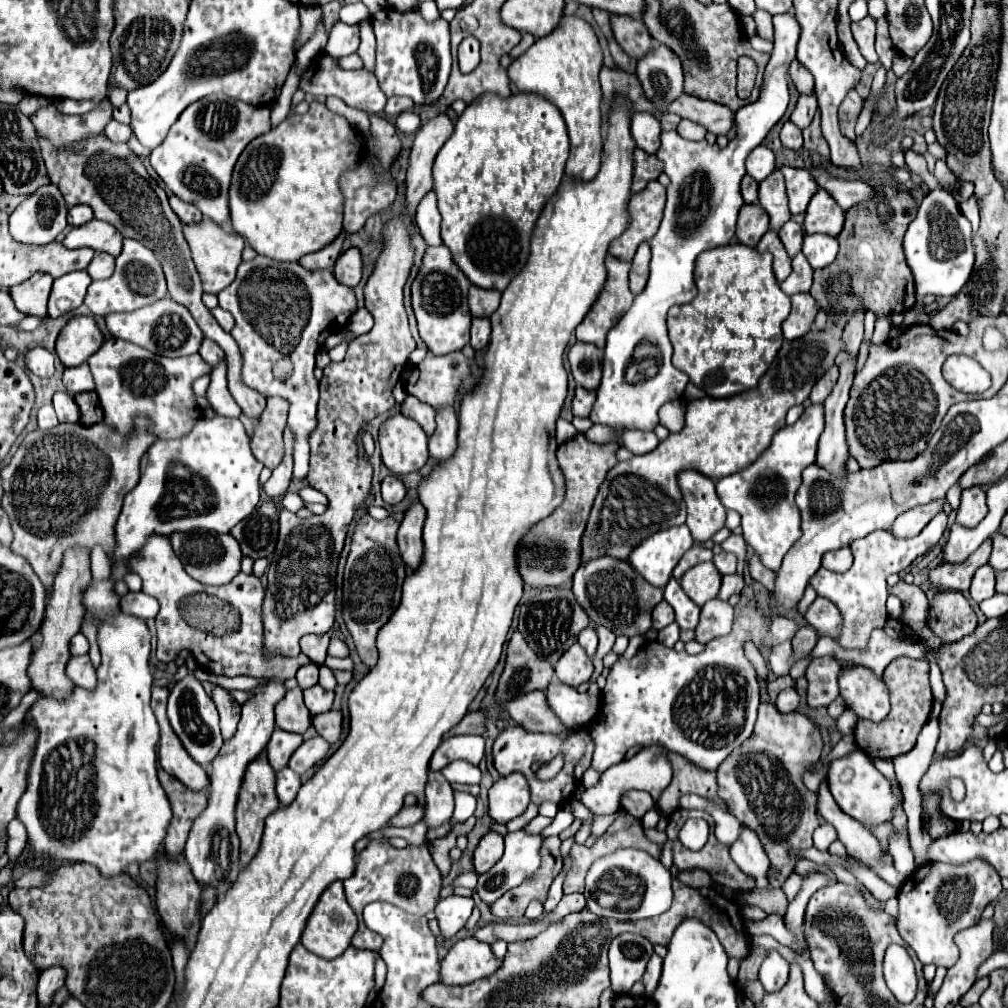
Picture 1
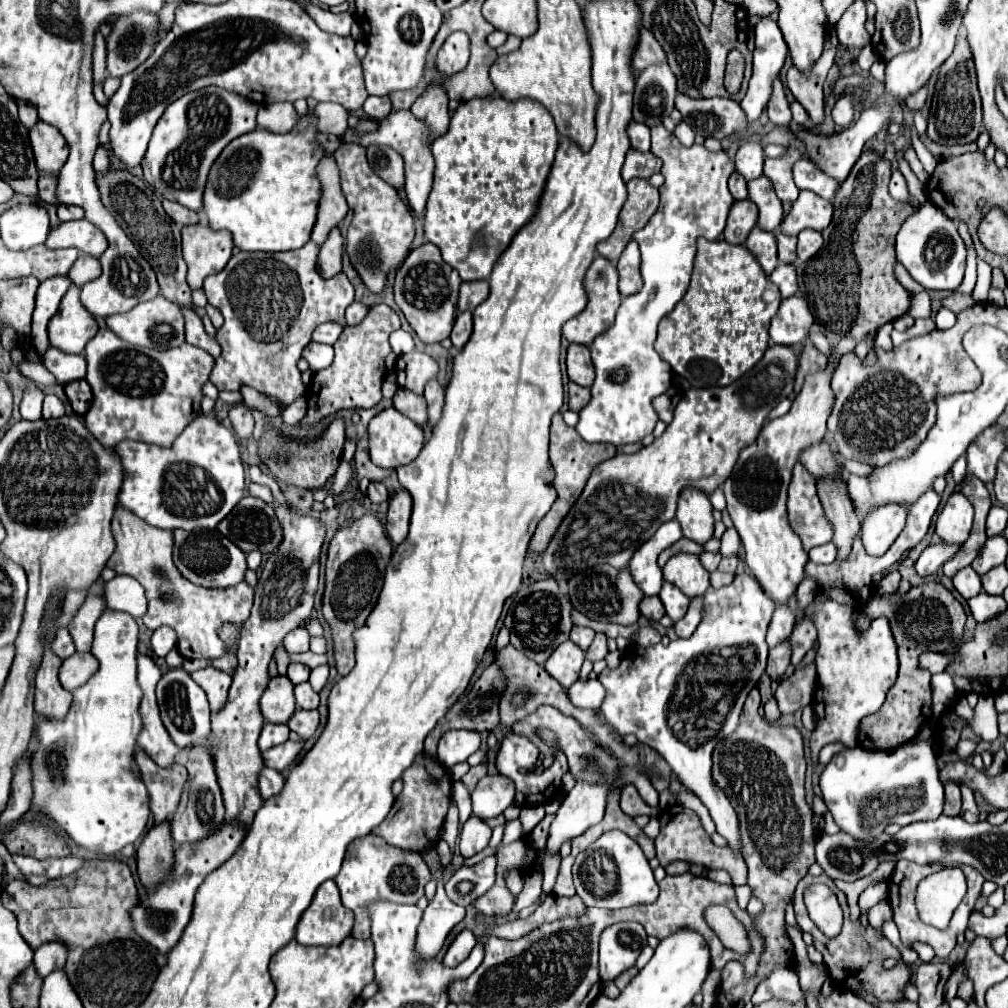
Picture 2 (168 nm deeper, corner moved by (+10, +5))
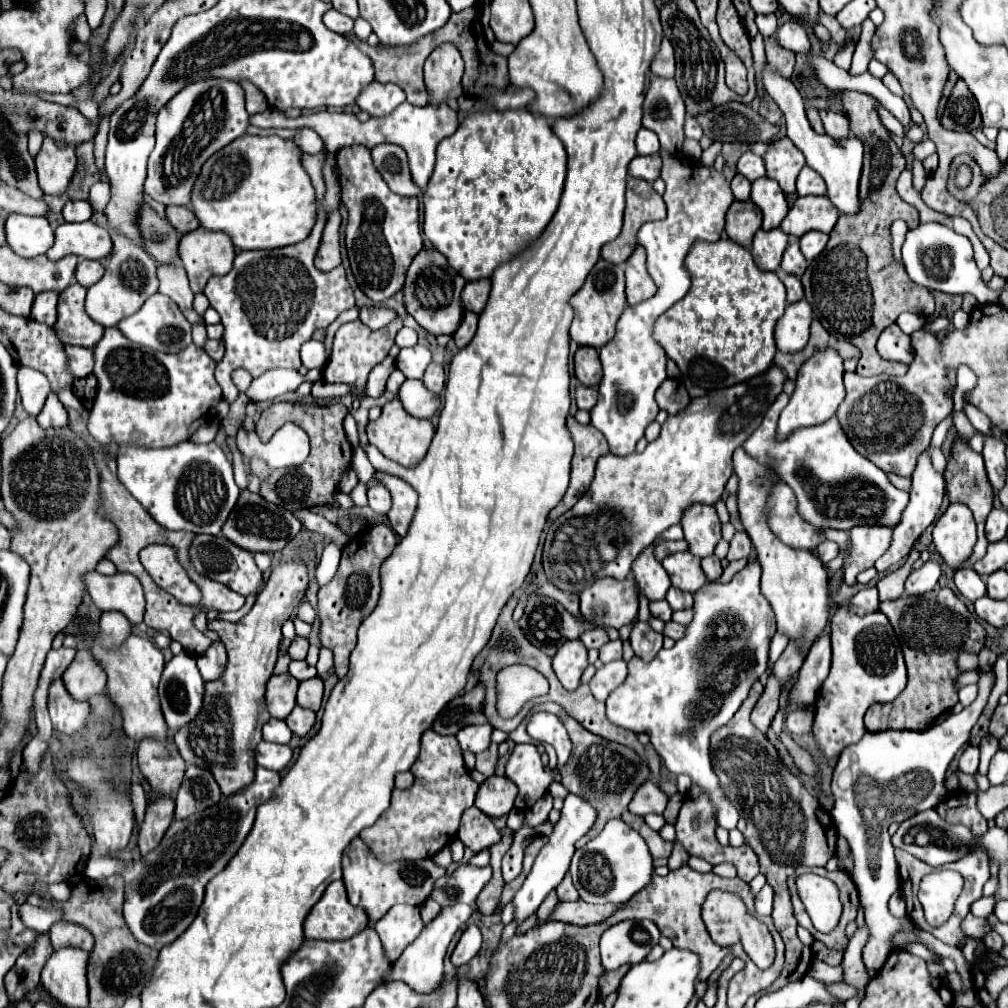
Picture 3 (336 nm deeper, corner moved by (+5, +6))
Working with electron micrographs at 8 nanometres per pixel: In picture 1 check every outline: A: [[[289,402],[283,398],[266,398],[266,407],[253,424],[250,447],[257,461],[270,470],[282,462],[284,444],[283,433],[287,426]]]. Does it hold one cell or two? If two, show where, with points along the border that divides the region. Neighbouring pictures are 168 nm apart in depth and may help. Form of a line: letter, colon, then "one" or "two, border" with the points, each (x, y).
A: one

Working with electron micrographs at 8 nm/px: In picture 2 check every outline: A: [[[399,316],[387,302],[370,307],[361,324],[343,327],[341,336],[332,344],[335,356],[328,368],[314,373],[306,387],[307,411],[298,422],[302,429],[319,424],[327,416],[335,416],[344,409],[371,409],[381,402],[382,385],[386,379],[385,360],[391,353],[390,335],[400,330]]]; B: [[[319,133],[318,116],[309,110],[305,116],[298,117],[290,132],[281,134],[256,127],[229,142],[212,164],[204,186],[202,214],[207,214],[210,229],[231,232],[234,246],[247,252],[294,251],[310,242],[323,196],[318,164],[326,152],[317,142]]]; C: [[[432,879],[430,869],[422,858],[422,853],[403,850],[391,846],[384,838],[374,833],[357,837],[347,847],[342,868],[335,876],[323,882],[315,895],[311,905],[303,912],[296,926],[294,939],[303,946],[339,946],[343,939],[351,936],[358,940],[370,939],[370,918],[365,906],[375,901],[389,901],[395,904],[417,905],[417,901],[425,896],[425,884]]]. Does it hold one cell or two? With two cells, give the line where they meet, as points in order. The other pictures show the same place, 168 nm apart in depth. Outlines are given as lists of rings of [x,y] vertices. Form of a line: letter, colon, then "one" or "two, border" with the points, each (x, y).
A: one
B: one
C: two, border (334, 879), (341, 902), (353, 915), (350, 935)

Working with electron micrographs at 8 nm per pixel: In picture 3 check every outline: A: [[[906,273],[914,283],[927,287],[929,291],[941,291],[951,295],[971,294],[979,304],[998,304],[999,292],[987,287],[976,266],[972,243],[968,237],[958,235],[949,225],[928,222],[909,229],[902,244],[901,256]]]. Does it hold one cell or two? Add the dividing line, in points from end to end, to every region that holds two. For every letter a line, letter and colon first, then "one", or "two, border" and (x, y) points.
A: one

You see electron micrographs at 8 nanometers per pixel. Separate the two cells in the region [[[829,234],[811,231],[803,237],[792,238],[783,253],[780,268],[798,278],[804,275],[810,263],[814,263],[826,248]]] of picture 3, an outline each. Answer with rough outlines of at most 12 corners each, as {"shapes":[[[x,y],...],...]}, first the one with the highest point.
{"shapes":[[[811,231],[798,242],[807,262],[814,263],[826,248],[829,234]],[[792,238],[780,268],[801,278],[809,264],[798,239]]]}

